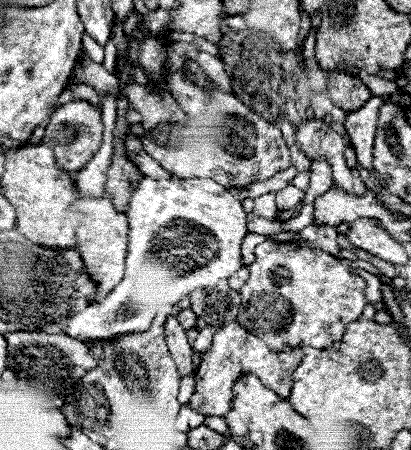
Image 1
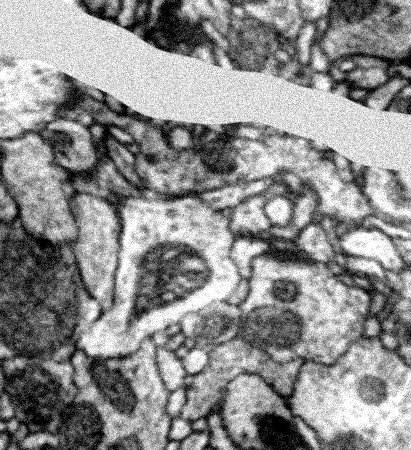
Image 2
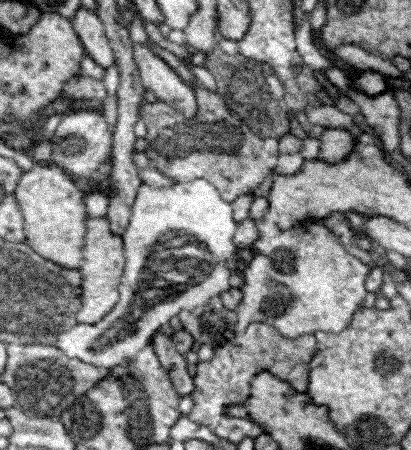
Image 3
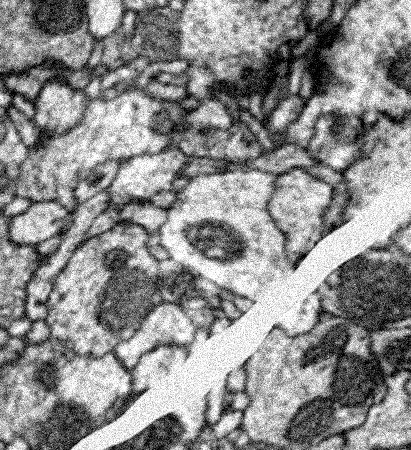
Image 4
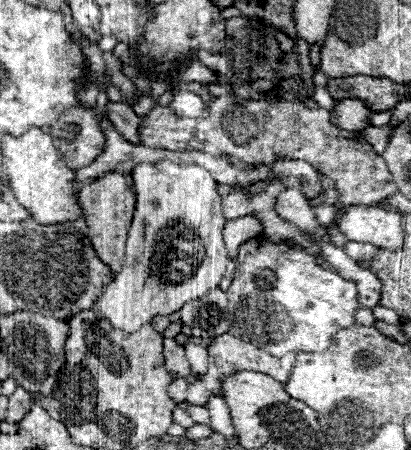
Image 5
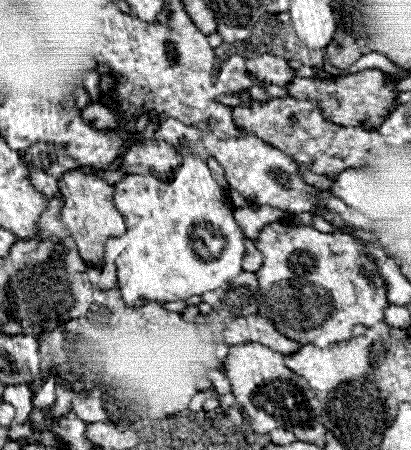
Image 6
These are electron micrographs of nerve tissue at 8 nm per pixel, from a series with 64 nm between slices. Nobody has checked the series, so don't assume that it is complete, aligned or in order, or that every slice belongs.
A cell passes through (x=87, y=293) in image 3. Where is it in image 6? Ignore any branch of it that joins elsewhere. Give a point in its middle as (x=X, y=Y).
(x=88, y=216)

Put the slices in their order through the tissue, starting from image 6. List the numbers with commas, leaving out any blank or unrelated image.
6, 4, 5, 2, 1, 3

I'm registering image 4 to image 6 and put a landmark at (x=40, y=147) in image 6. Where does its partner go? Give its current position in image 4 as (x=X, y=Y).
(x=347, y=122)

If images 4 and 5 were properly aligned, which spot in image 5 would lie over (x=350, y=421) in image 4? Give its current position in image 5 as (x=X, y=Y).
(x=79, y=437)

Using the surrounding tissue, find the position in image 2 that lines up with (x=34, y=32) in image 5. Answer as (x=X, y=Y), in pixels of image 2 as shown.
(x=22, y=71)

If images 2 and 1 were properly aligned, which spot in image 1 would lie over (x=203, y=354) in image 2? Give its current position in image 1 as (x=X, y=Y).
(x=208, y=339)

